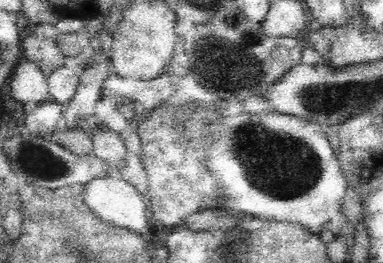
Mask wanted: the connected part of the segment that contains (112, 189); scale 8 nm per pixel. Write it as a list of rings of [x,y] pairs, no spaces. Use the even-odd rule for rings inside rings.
[[[103,176],[91,179],[85,185],[83,193],[85,206],[95,214],[95,217],[104,222],[111,223],[116,227],[121,227],[134,233],[147,233],[151,235],[152,222],[148,213],[146,199],[136,189],[134,185],[127,183],[121,177]]]

